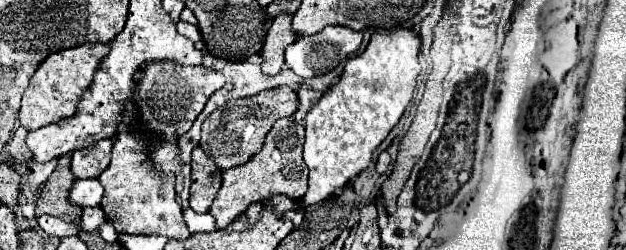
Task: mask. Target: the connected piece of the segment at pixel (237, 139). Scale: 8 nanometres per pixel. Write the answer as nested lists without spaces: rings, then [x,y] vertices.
[[[289,86],[271,88],[255,94],[253,98],[239,98],[225,102],[219,110],[207,116],[201,126],[201,150],[219,166],[221,172],[245,164],[263,146],[265,134],[271,130],[275,120],[291,116],[297,110],[297,94]]]

